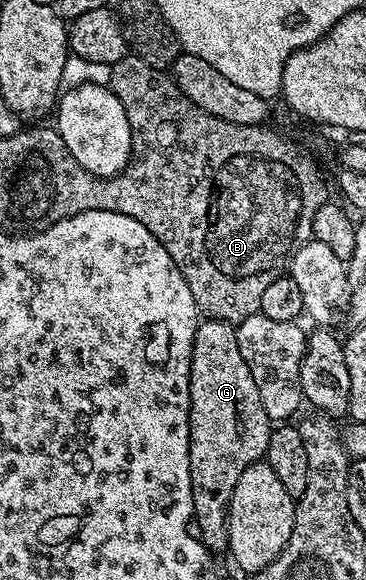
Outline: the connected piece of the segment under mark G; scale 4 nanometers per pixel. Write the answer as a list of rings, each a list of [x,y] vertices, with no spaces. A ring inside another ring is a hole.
[[[204,318],[196,325],[194,346],[190,358],[190,414],[188,415],[188,425],[190,426],[190,486],[194,498],[194,528],[209,552],[220,554],[228,547],[228,503],[234,494],[234,486],[238,486],[238,478],[242,478],[242,470],[246,470],[246,466],[259,464],[265,459],[270,434],[274,427],[273,421],[269,420],[266,414],[266,410],[262,410],[262,398],[258,398],[258,386],[254,386],[254,377],[250,374],[250,366],[246,366],[246,362],[242,358],[242,350],[238,350],[236,329],[224,320]]]

